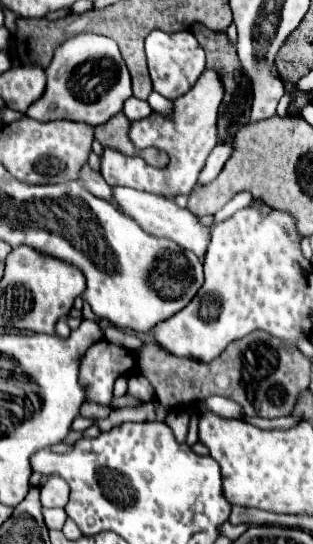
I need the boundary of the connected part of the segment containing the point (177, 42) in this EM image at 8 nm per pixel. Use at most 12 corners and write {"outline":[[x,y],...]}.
{"outline":[[152,31],[152,87],[166,99],[190,91],[206,67],[190,31]]}

